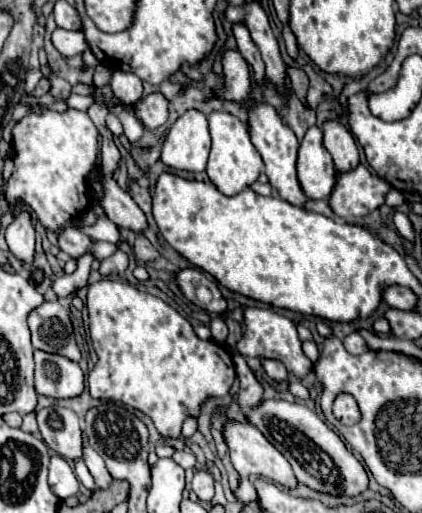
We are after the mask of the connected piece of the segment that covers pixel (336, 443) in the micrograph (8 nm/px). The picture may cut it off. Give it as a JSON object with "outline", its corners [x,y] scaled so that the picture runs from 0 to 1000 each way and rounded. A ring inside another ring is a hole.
{"outline":[[[633,778],[600,797],[585,797],[581,809],[633,852],[633,860],[675,887],[699,918],[704,938],[723,949],[789,969],[846,969],[874,953],[874,926],[860,903],[818,871],[808,852],[723,789]]]}

